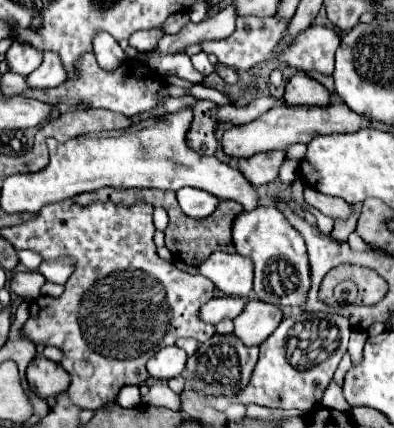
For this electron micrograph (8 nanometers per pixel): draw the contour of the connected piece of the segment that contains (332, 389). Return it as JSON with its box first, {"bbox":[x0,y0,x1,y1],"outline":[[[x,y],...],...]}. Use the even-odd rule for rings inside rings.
{"bbox":[322,380,352,412],"outline":[[[334,380],[328,384],[326,394],[322,396],[322,406],[334,408],[334,410],[340,410],[340,412],[352,412],[352,408],[348,406],[346,398],[342,396],[342,386],[336,384]]]}

